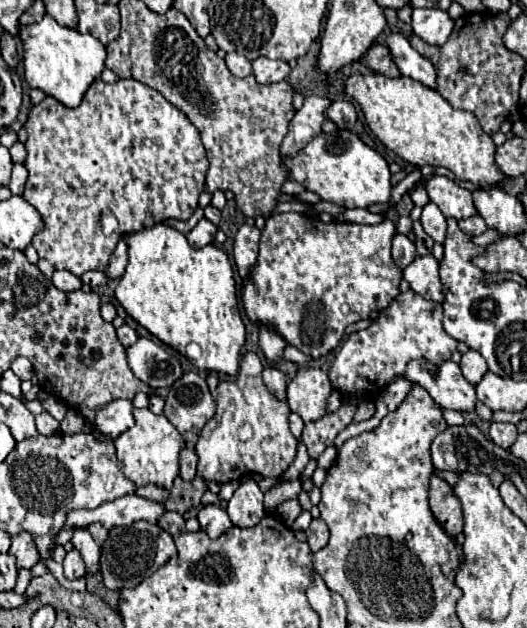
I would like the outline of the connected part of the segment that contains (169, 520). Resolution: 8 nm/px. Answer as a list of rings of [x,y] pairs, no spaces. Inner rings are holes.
[[[163,512],[163,516],[157,520],[157,524],[165,532],[169,532],[171,536],[177,536],[179,530],[185,526],[185,518],[181,514],[177,514],[177,512]]]

